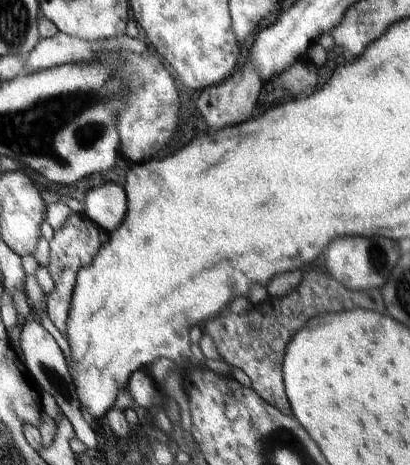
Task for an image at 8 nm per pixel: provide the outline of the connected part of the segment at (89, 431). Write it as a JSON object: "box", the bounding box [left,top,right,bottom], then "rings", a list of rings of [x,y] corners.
{"box":[20,321,97,448],"rings":[[[28,321],[21,327],[20,347],[25,357],[23,364],[32,374],[32,378],[38,384],[39,390],[47,392],[47,394],[51,394],[55,398],[61,413],[67,416],[67,420],[71,422],[71,426],[74,428],[76,437],[86,448],[97,448],[97,434],[95,434],[95,430],[91,428],[90,423],[84,417],[76,386],[71,376],[71,370],[67,358],[64,357],[63,351],[61,351],[61,347],[39,322]]]}

